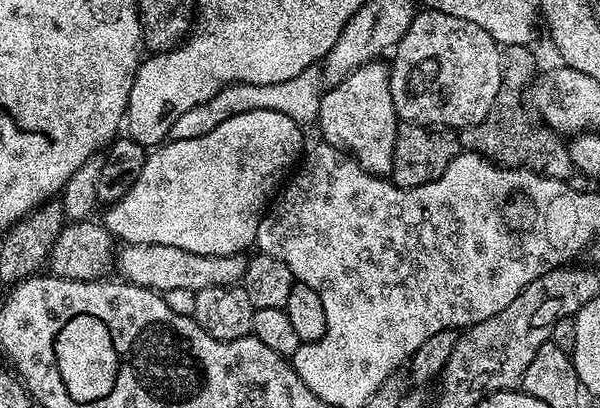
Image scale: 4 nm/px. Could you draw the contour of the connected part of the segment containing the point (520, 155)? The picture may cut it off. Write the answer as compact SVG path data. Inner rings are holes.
M529 45L504 46L499 95L495 95L495 103L485 118L460 130L461 147L465 151L479 153L493 164L506 169L529 169L556 181L569 181L575 170L568 144L562 134L550 129L544 121L535 119L527 108L527 90L539 73L537 57L531 50Z

